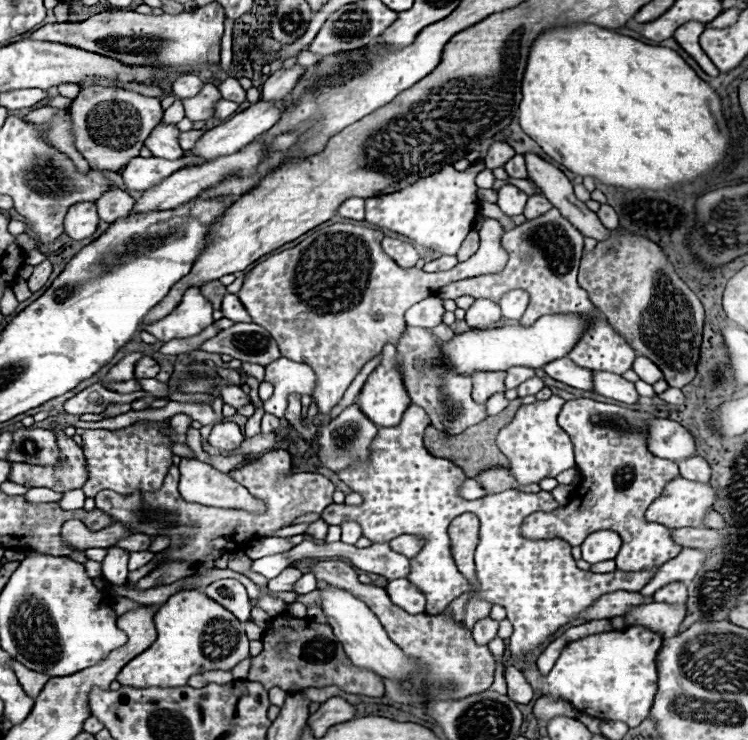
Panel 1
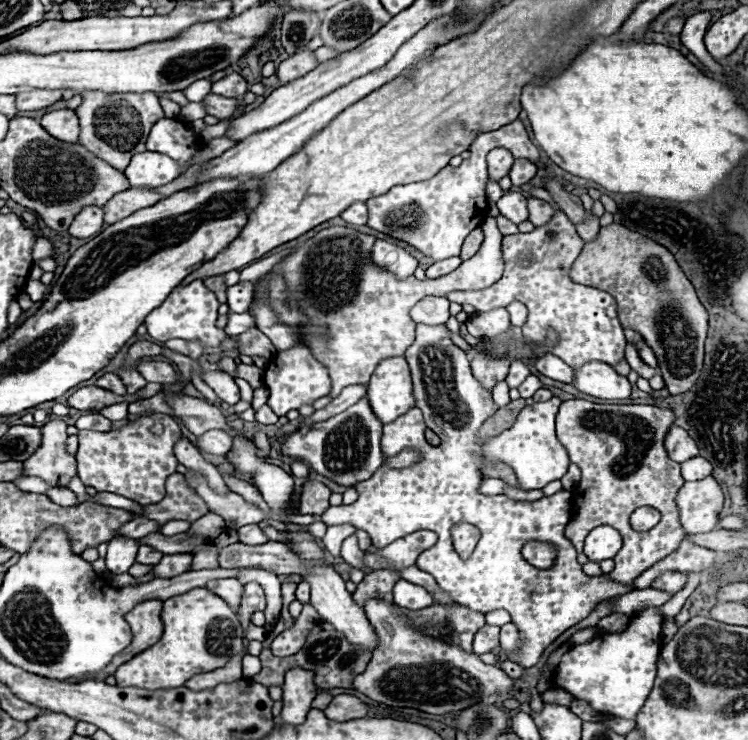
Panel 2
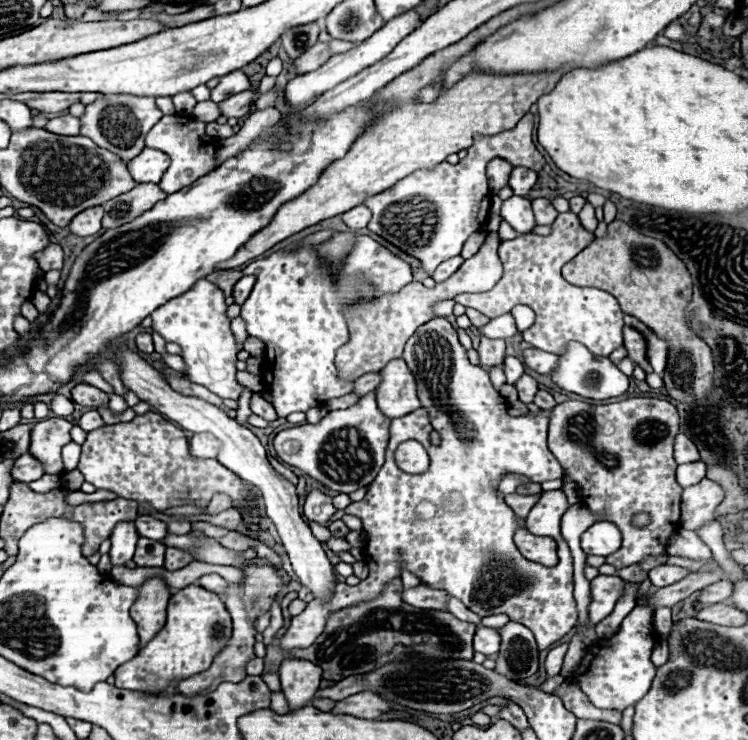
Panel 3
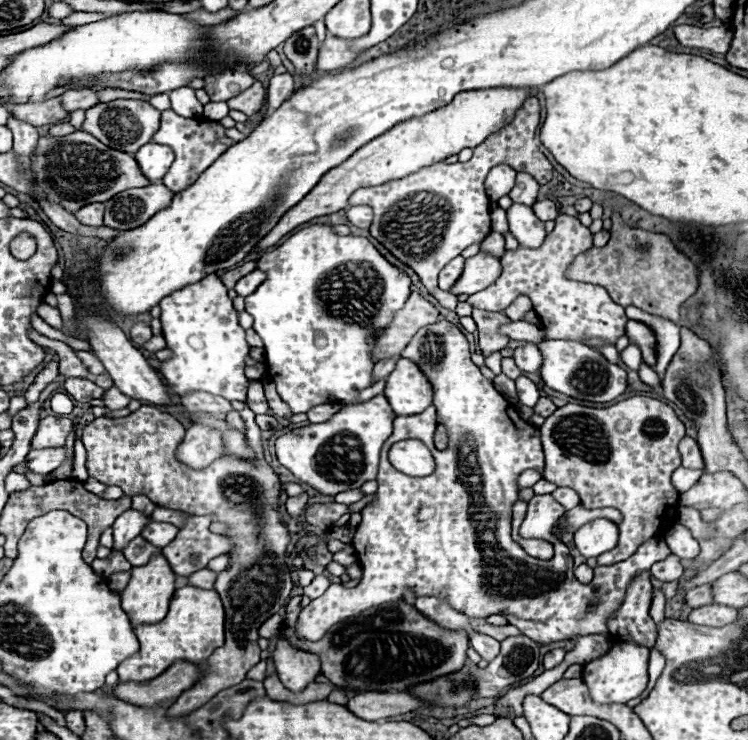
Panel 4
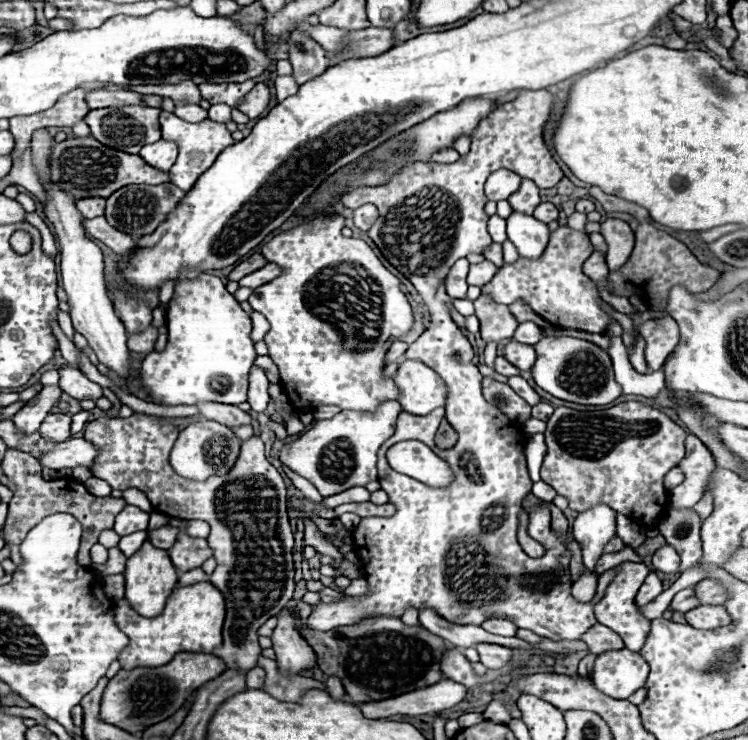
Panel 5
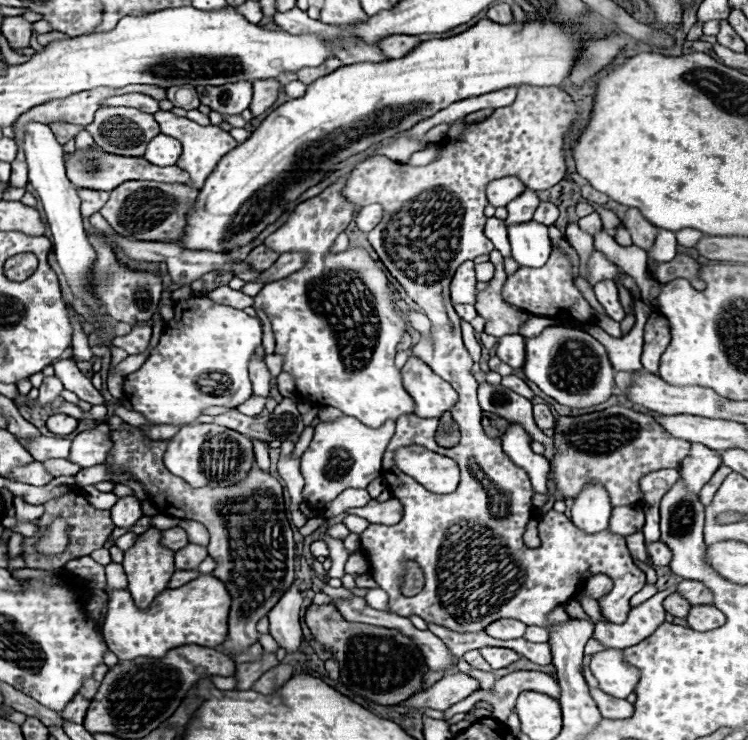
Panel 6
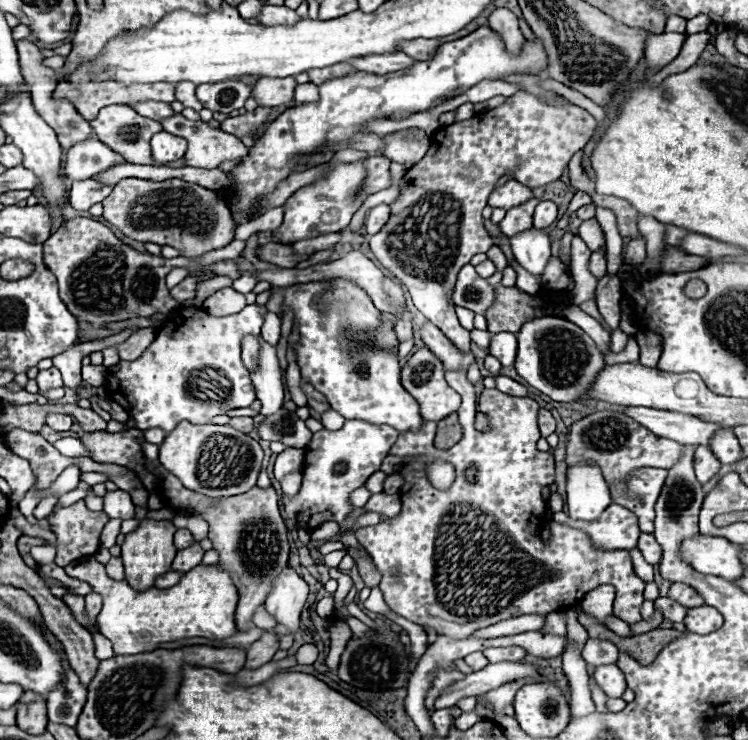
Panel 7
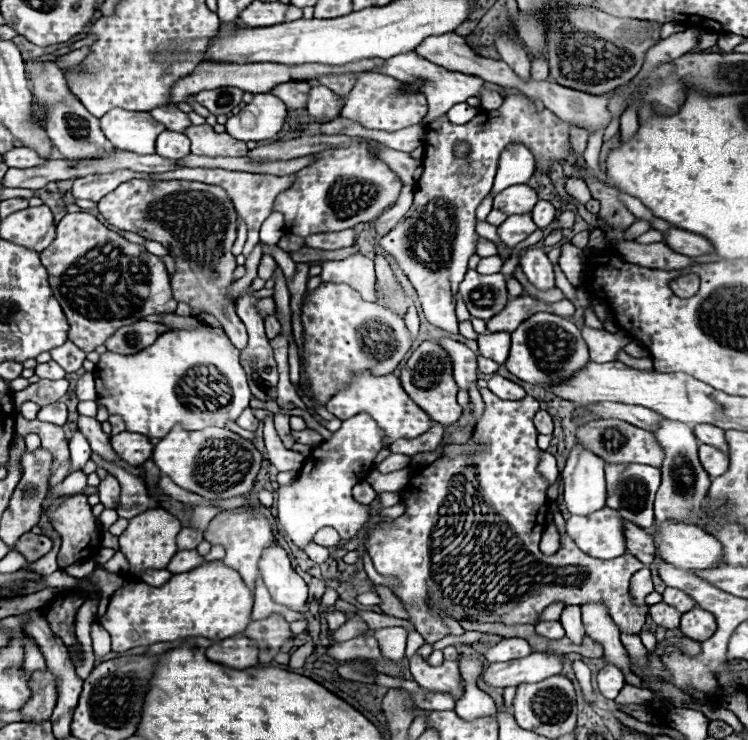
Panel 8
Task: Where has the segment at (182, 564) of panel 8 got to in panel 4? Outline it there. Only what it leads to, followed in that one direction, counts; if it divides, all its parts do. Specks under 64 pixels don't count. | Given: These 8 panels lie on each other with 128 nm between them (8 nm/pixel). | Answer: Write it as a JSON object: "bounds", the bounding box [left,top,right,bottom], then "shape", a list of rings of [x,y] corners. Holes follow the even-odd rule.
{"bounds":[162,516,230,576],"shape":[[[190,516],[178,530],[178,536],[172,540],[172,544],[164,546],[162,554],[170,562],[174,574],[188,576],[206,568],[212,558],[228,552],[230,542],[224,536],[212,534],[208,526],[210,518]]]}

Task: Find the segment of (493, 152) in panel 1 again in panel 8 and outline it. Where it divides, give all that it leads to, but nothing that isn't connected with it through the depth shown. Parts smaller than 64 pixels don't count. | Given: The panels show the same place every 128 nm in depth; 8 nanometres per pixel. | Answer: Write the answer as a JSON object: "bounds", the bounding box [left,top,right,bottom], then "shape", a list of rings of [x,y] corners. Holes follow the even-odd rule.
{"bounds":[494,184,538,216],"shape":[[[526,184],[510,186],[508,190],[502,190],[502,192],[498,192],[494,196],[494,208],[502,210],[508,216],[512,216],[512,214],[528,214],[534,208],[536,202],[538,202],[536,192]]]}

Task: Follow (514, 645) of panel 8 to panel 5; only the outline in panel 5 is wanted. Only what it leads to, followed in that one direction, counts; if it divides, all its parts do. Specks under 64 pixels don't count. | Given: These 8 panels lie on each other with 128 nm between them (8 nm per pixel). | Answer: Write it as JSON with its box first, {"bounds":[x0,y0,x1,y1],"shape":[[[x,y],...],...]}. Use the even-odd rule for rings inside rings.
{"bounds":[476,644,512,670],"shape":[[[480,644],[476,646],[480,654],[480,662],[490,670],[500,670],[500,666],[506,666],[512,660],[512,650],[496,644]]]}

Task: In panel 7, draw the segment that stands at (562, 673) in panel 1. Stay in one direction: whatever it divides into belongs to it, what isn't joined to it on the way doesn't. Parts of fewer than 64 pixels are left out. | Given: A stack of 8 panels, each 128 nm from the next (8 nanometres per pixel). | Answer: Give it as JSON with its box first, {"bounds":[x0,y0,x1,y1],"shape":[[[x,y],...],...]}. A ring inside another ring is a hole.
{"bounds":[594,664,626,698],"shape":[[[610,664],[610,666],[598,666],[594,672],[594,680],[598,682],[598,686],[604,690],[604,694],[608,698],[620,698],[626,690],[626,680],[624,680],[624,672]]]}

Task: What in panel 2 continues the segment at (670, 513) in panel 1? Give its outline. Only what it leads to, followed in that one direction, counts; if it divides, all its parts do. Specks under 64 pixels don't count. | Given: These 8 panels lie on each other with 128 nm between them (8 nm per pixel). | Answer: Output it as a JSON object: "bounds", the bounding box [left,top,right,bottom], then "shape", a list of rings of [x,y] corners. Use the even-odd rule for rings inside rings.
{"bounds":[630,476,722,530],"shape":[[[712,476],[700,482],[686,482],[676,496],[682,526],[684,518],[716,518],[722,510],[722,502],[722,488]],[[642,506],[640,510],[634,510],[630,516],[630,524],[634,530],[648,530],[652,526],[656,526],[660,520],[660,512],[648,506]]]}

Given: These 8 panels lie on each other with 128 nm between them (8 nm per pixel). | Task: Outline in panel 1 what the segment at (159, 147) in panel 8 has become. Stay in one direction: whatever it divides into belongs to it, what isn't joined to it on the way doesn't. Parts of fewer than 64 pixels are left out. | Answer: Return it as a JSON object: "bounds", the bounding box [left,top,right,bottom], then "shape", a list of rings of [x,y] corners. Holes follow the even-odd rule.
{"bounds":[122,156,200,190],"shape":[[[136,156],[126,164],[122,178],[130,190],[148,190],[150,186],[160,184],[164,178],[182,170],[190,162],[198,164],[200,158],[188,156],[188,158],[180,158],[180,160],[166,160],[166,158],[156,158],[156,156],[150,156],[150,158]]]}

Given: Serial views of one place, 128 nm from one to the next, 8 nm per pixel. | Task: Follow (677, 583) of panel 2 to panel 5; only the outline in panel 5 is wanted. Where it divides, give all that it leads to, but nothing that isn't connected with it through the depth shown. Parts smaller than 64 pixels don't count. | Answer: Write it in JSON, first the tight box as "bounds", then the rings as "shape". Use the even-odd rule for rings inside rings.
{"bounds":[652,546,680,574],"shape":[[[662,546],[654,552],[654,558],[652,558],[652,564],[656,570],[660,572],[666,572],[666,574],[674,574],[678,572],[678,564],[680,564],[680,558],[676,554],[676,550],[672,550],[672,546]]]}

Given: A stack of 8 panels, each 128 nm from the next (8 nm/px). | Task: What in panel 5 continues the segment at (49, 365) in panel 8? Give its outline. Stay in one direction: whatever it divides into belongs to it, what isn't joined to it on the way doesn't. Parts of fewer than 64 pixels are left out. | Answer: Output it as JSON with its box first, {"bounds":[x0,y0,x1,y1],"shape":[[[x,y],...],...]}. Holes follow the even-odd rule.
{"bounds":[14,386,62,434],"shape":[[[44,386],[32,400],[28,400],[28,404],[22,410],[16,412],[14,416],[16,428],[22,430],[24,434],[36,432],[42,420],[50,414],[50,408],[60,402],[60,396],[62,396],[60,386]]]}

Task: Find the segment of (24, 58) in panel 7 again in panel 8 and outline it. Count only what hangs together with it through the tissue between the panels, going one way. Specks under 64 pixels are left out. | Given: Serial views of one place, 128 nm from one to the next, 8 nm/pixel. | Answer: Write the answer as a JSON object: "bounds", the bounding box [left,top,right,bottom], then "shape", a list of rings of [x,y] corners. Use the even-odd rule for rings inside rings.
{"bounds":[26,60,116,160],"shape":[[[28,60],[26,68],[28,68],[32,92],[36,94],[40,106],[44,106],[48,110],[46,132],[66,160],[94,160],[94,158],[104,158],[104,156],[116,152],[112,142],[108,142],[106,136],[102,134],[100,120],[94,118],[92,114],[88,114],[88,110],[80,104],[80,100],[74,94],[70,94],[64,72],[58,68],[56,62]]]}

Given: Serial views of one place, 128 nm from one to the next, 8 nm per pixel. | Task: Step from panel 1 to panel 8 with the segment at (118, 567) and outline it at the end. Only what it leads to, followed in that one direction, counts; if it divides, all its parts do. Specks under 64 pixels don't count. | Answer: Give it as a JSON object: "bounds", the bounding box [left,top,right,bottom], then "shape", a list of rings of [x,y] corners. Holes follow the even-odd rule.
{"bounds":[98,474,120,508],"shape":[[[108,474],[100,486],[98,486],[98,492],[100,492],[100,502],[106,506],[106,508],[116,508],[118,504],[118,498],[120,498],[120,486],[118,486],[118,480]]]}

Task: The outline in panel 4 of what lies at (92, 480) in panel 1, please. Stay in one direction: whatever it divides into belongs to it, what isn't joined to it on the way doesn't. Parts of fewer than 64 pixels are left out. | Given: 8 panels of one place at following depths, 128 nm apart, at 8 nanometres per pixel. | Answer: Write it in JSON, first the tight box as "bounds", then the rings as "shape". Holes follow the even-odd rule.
{"bounds":[82,406,292,718],"shape":[[[140,406],[136,412],[124,416],[124,418],[96,418],[92,420],[84,432],[82,432],[82,442],[88,452],[86,468],[88,474],[106,486],[120,486],[126,496],[134,494],[144,494],[148,496],[154,504],[170,508],[170,510],[180,510],[192,516],[212,516],[212,522],[222,522],[228,526],[228,530],[222,534],[230,538],[232,546],[228,550],[230,562],[228,568],[218,572],[218,578],[214,582],[214,590],[220,594],[226,610],[226,622],[224,622],[224,634],[226,642],[222,648],[216,648],[214,654],[206,660],[206,670],[204,676],[198,680],[192,690],[186,690],[170,708],[168,708],[168,718],[180,718],[196,708],[204,706],[210,698],[214,698],[220,690],[230,688],[246,678],[246,672],[260,662],[260,648],[258,648],[258,626],[262,626],[272,614],[276,614],[282,606],[288,604],[290,590],[292,590],[292,576],[288,568],[288,546],[290,546],[290,532],[282,522],[282,504],[280,504],[280,494],[282,494],[282,482],[280,476],[266,464],[264,452],[262,452],[262,440],[260,440],[260,428],[254,422],[252,410],[244,408],[240,410],[240,416],[246,422],[246,442],[254,450],[252,460],[242,460],[236,456],[224,456],[212,466],[204,470],[188,470],[180,462],[176,462],[174,452],[178,448],[178,442],[182,442],[186,428],[168,412],[156,408],[156,406]]]}

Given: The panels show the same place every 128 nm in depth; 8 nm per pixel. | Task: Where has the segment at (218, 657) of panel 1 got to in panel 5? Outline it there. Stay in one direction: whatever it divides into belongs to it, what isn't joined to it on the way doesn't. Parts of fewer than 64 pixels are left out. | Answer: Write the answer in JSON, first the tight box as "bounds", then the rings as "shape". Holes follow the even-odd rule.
{"bounds":[114,582,224,670],"shape":[[[198,582],[192,586],[174,588],[166,600],[160,616],[144,618],[136,614],[126,600],[114,604],[114,622],[128,636],[128,646],[120,652],[118,660],[122,668],[132,670],[136,666],[162,666],[174,658],[176,652],[212,652],[222,644],[224,624],[224,596],[210,582]]]}

